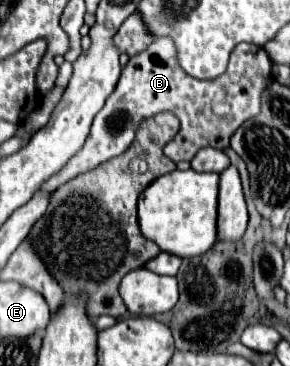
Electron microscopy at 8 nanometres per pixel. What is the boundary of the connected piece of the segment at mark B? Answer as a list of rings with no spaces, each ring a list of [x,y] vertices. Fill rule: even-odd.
[[[160,38],[154,40],[144,52],[130,58],[124,66],[118,86],[112,96],[106,100],[104,108],[96,114],[92,122],[90,136],[82,150],[78,150],[62,170],[50,176],[42,186],[40,194],[50,194],[58,186],[76,178],[82,172],[88,172],[102,162],[122,154],[134,140],[134,132],[142,118],[154,116],[158,112],[170,110],[180,120],[180,132],[164,146],[164,154],[174,160],[190,160],[200,148],[212,146],[224,150],[230,144],[230,136],[238,130],[242,122],[256,116],[260,112],[260,92],[268,80],[272,80],[272,62],[264,48],[256,50],[256,44],[238,44],[228,60],[228,70],[214,80],[198,80],[188,76],[176,60],[176,48],[172,48],[172,40]]]

